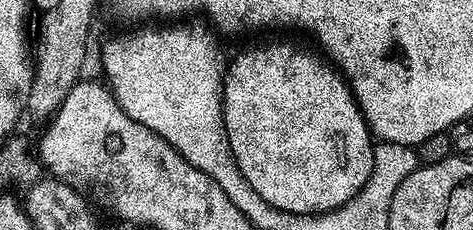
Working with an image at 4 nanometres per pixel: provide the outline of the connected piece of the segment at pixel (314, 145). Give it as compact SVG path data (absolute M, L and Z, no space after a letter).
M275 44L272 48L257 48L253 52L245 52L237 57L228 68L226 65L223 78L223 121L225 134L229 138L229 150L233 150L235 164L241 170L245 182L249 182L249 186L253 186L253 190L257 190L257 194L261 194L261 198L269 202L269 206L277 206L277 210L289 210L293 214L332 212L334 208L341 207L349 197L359 192L371 173L375 157L371 130L358 112L358 105L355 104L354 97L351 96L346 83L337 76L335 78L334 71L329 70L311 58L309 53L298 52L297 49L290 48L287 44Z

